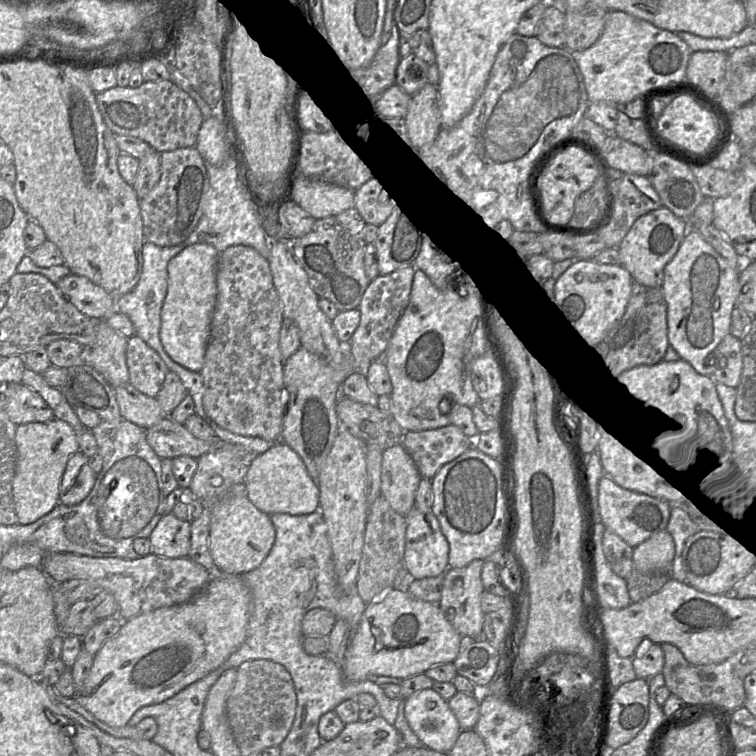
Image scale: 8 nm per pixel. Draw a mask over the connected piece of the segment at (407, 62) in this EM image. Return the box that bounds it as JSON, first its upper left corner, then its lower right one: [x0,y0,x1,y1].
[396,54,429,96]

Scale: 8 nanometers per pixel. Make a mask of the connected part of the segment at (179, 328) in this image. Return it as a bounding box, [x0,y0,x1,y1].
[159,244,220,372]

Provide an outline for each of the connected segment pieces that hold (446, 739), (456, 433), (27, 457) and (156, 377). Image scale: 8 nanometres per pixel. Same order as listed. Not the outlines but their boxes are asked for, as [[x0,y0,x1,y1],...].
[[404,689,462,753],[401,425,473,479],[13,418,79,525],[126,337,169,398]]

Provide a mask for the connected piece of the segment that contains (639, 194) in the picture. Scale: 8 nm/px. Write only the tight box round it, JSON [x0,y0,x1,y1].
[595,174,662,248]

